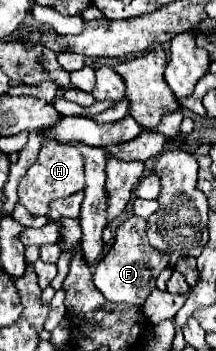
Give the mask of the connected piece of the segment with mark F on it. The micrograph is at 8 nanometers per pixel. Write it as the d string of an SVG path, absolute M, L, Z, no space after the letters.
M131 216L115 232L115 242L111 250L97 262L93 272L93 284L109 302L125 302L143 306L145 298L155 288L155 280L163 268L169 266L169 258L161 250L153 248L147 240L147 222L145 218Z

